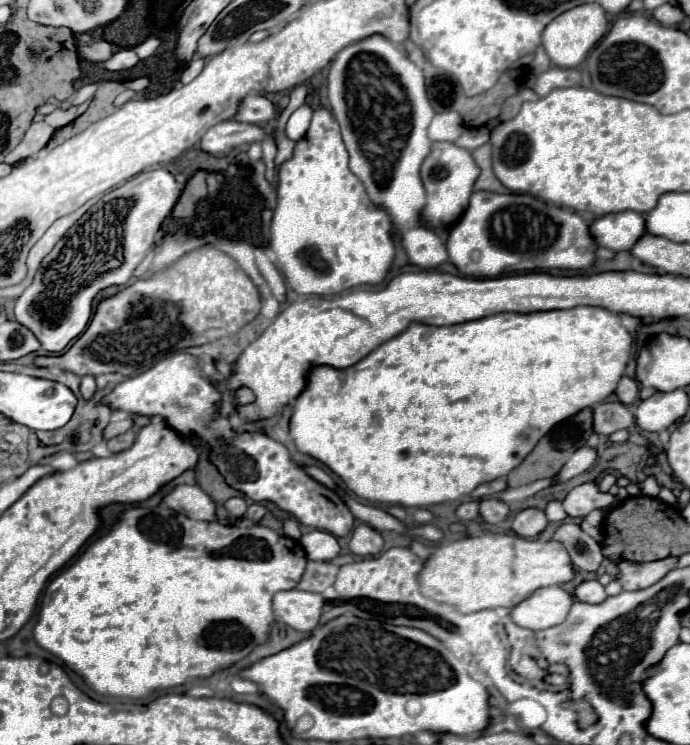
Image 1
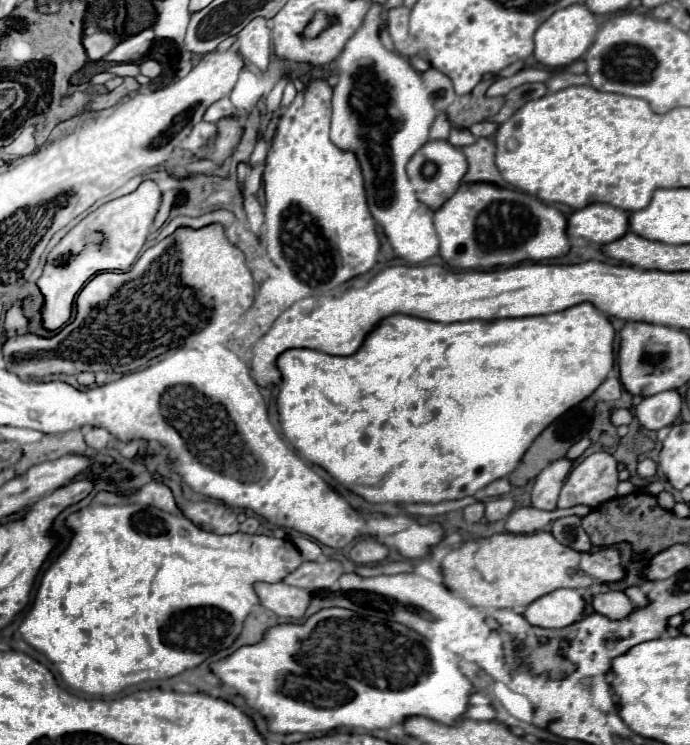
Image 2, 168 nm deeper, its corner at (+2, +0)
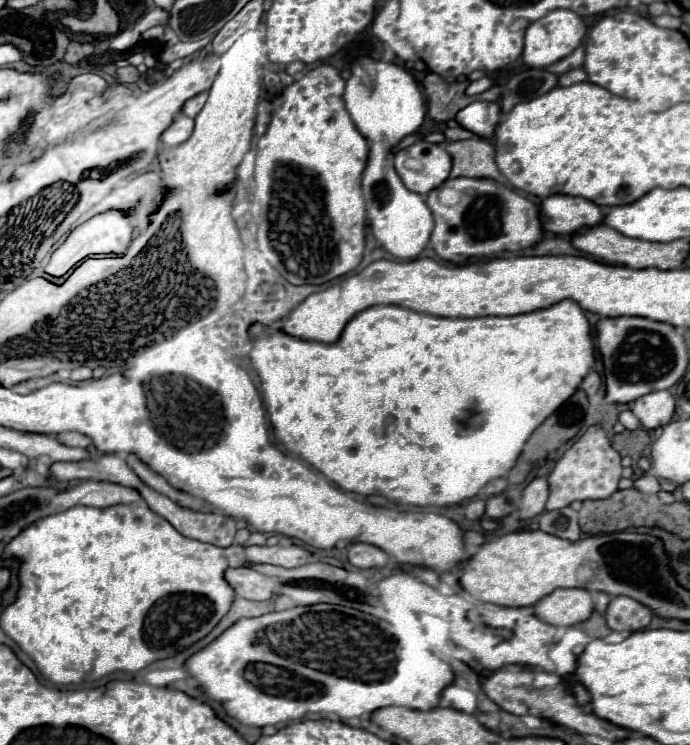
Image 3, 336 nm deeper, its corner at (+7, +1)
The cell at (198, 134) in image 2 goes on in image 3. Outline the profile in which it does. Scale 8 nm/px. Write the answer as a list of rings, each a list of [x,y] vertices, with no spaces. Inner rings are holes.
[[[179,114],[175,118],[175,122],[163,132],[161,136],[161,142],[165,146],[179,146],[179,142],[185,142],[189,136],[191,136],[191,130],[195,128],[195,120],[189,118],[189,116],[183,116]]]

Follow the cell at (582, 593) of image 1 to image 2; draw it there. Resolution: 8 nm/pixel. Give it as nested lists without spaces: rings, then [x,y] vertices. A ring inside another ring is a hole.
[[[608,591],[602,595],[594,595],[592,607],[596,609],[596,613],[600,613],[608,619],[614,619],[614,621],[624,619],[636,611],[636,605],[622,591]]]

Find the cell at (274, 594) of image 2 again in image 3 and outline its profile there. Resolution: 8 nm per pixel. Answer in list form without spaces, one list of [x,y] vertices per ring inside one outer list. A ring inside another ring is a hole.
[[[231,568],[225,572],[225,580],[233,586],[235,594],[245,600],[271,600],[279,596],[283,584],[275,578],[263,576],[253,568]]]

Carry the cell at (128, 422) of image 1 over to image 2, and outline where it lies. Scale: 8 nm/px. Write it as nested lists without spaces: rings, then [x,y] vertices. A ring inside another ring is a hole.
[[[84,427],[82,433],[84,433],[86,445],[92,447],[94,451],[102,451],[102,449],[106,447],[108,439],[110,439],[108,431],[104,431],[104,429],[100,429],[100,427]]]

